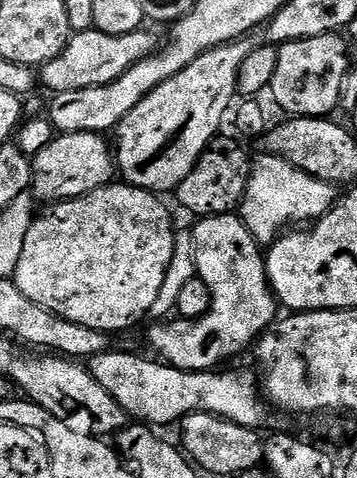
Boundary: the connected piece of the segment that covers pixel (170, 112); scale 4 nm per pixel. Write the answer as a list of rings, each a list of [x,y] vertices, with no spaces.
[[[249,40],[228,42],[225,46],[217,46],[214,50],[207,50],[197,57],[187,68],[180,70],[175,76],[171,76],[163,84],[159,84],[127,116],[117,125],[115,137],[115,166],[126,183],[137,186],[140,190],[176,191],[183,180],[191,172],[206,148],[211,145],[214,138],[222,133],[221,125],[227,122],[227,115],[238,97],[237,81],[239,80],[239,68],[247,56],[251,56],[254,43]]]

